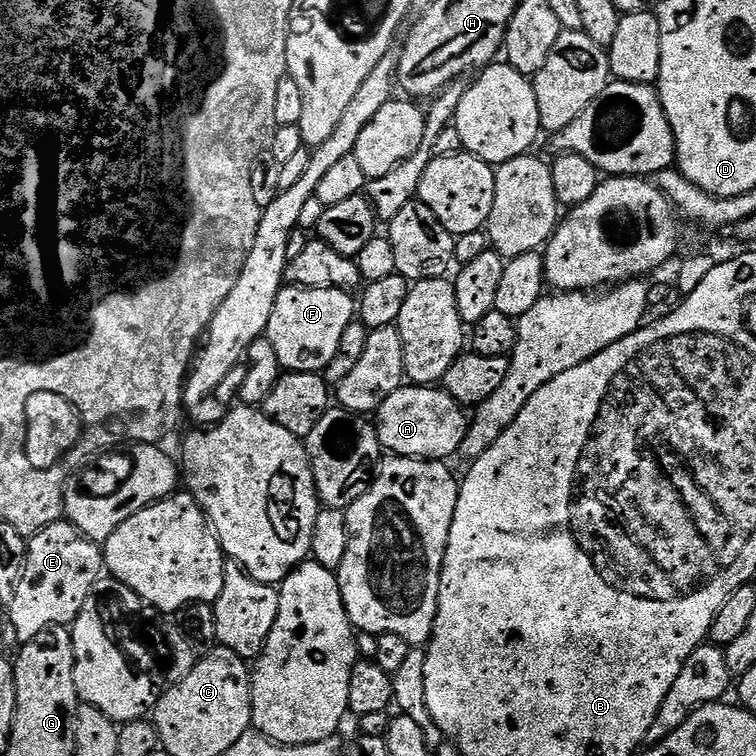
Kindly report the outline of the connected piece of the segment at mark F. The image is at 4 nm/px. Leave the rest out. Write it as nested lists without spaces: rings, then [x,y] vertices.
[[[281,287],[266,329],[266,338],[274,346],[274,354],[278,354],[281,369],[323,373],[338,350],[342,330],[353,323],[358,312],[357,301],[348,296],[351,295],[342,288]]]

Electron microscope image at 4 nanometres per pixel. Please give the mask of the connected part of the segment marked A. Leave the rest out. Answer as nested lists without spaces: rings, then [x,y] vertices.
[[[405,386],[394,390],[374,413],[380,447],[394,456],[447,461],[447,456],[459,453],[462,438],[468,433],[470,420],[464,412],[462,405],[440,386]]]

